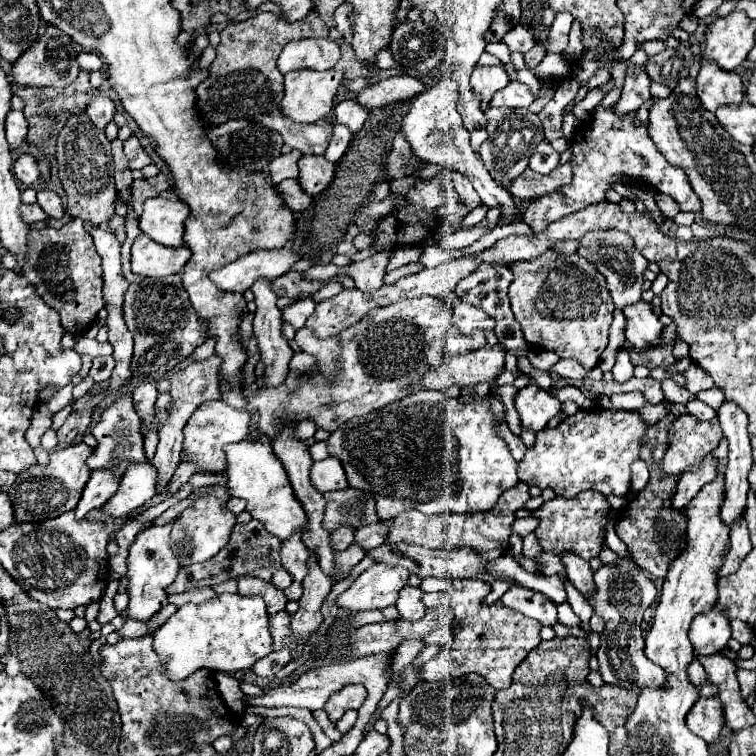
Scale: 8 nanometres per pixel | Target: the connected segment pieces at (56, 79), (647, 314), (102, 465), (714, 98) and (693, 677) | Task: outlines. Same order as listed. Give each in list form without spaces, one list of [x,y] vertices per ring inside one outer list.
[[[45,26],[41,36],[37,38],[37,42],[15,62],[13,78],[21,86],[57,86],[57,88],[65,88],[79,74],[77,54],[79,54],[79,46],[65,32],[61,32],[53,26]]]
[[[639,302],[637,306],[627,306],[625,314],[625,338],[633,344],[633,352],[645,352],[651,348],[651,342],[661,336],[663,324],[651,312],[651,304]]]
[[[121,394],[113,404],[109,404],[101,412],[101,420],[91,426],[91,434],[97,438],[97,446],[87,462],[89,470],[109,470],[115,478],[121,478],[129,466],[129,462],[145,462],[143,452],[143,434],[141,434],[141,418],[133,408],[131,394]]]
[[[703,64],[697,76],[697,96],[705,110],[715,112],[717,106],[743,100],[743,82],[735,72],[725,72],[717,64]]]
[[[697,658],[689,664],[687,674],[689,674],[689,680],[691,680],[691,684],[697,688],[697,692],[699,692],[701,698],[709,698],[709,696],[715,696],[715,694],[717,694],[717,688],[709,686],[707,674],[705,674],[705,670],[703,670],[703,666],[699,664]]]

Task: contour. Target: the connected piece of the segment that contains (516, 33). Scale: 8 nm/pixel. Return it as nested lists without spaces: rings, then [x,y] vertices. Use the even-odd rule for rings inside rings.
[[[517,24],[513,30],[509,30],[503,36],[503,42],[509,46],[511,52],[521,52],[521,54],[529,52],[535,46],[533,34],[531,34],[529,26],[525,26],[525,24]]]

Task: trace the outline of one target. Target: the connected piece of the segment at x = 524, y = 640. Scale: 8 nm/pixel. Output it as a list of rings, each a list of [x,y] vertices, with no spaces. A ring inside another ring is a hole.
[[[467,578],[467,580],[453,580],[449,594],[451,594],[451,606],[455,610],[455,618],[463,624],[459,630],[459,636],[455,636],[455,652],[451,652],[451,666],[455,676],[465,676],[471,672],[477,672],[485,676],[485,680],[497,688],[505,690],[511,684],[513,670],[517,664],[535,648],[539,646],[539,630],[541,622],[531,620],[523,616],[521,612],[505,608],[501,602],[483,608],[481,600],[491,592],[489,582]]]

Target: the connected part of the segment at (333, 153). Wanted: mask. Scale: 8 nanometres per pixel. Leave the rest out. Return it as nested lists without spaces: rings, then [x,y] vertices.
[[[333,124],[333,134],[331,134],[329,146],[325,150],[325,158],[329,162],[337,162],[345,154],[345,150],[349,146],[349,140],[351,140],[351,132],[341,124]]]

